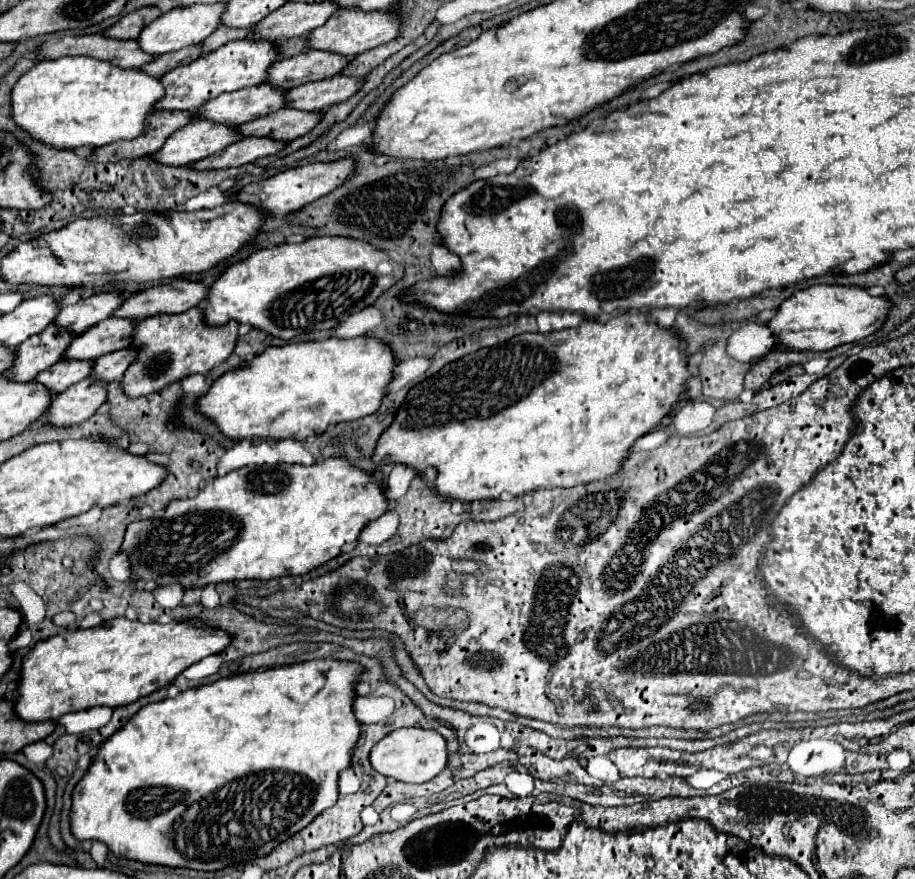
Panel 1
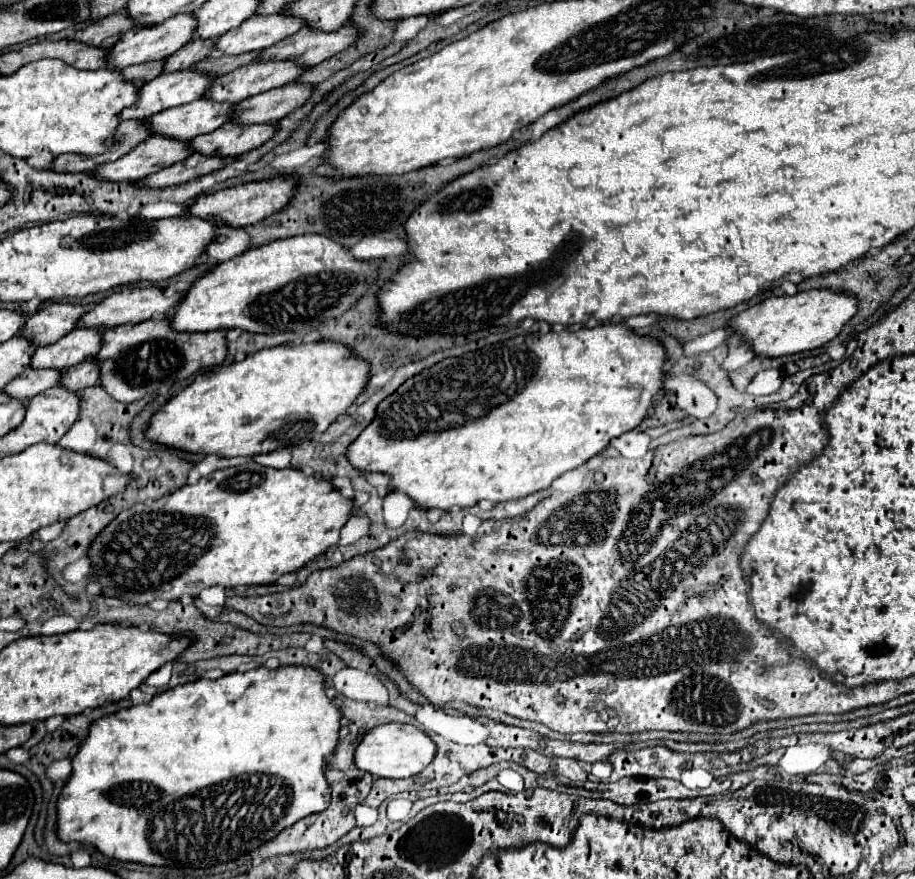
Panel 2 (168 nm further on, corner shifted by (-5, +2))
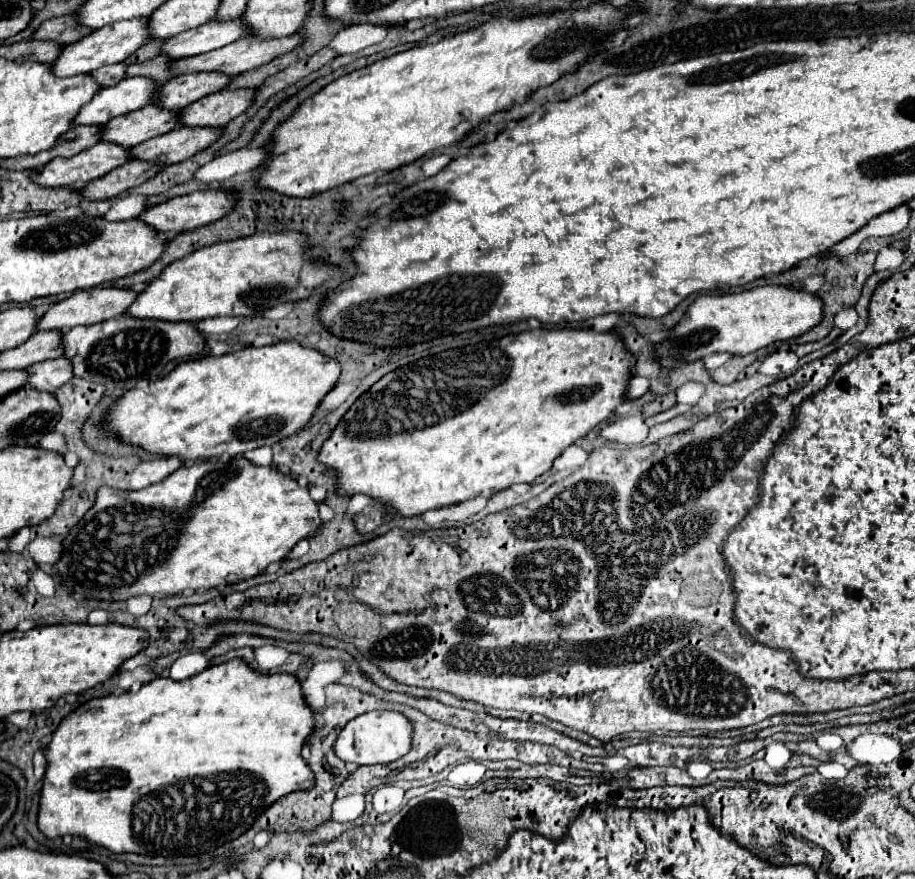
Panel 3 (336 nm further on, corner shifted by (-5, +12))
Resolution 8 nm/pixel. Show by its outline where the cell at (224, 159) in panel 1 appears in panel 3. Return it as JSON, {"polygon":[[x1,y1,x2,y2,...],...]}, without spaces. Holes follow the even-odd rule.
{"polygon":[[125,162,121,164,121,168,115,168,113,172,107,172,105,176,91,180,89,184,85,184,83,188,79,188,81,196,87,200,107,200,107,198,115,198,121,196,123,192,127,192,129,188,135,188,139,184,143,184,145,180,153,178,159,170,163,170,165,166,157,166,157,164,145,164,145,162]]}

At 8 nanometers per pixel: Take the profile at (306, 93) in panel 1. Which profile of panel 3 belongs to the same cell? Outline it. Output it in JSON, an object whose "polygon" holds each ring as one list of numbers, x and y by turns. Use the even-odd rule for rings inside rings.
{"polygon":[[221,90,179,110,179,124,189,128,221,128,247,110,255,90]]}

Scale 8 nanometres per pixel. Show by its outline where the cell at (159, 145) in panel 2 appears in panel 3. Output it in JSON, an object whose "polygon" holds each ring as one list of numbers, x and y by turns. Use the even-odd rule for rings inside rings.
{"polygon":[[99,142,85,152,79,152,71,158,53,158,43,168,31,172,35,184,43,188,59,188,59,186,73,186,81,188,85,182,93,178,105,176,113,168,121,166,129,160,129,150,121,148,119,144]]}

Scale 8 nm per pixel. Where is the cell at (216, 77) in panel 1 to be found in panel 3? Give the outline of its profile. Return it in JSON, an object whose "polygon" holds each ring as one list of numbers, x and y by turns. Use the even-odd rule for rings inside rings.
{"polygon":[[125,78,121,84,97,92,97,96,93,96,93,100,77,114,77,124,99,126,113,116,123,116,137,108,149,106,157,88,159,86,149,78]]}

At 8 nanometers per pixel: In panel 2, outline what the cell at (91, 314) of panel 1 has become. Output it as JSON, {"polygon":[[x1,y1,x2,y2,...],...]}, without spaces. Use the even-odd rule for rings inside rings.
{"polygon":[[45,304,35,316,31,316,25,322,25,328,21,334,29,336,37,346,47,346,57,342,59,338,63,338,65,334,69,334,69,330,77,328,77,318,81,318,81,314,85,314,87,306,81,304]]}

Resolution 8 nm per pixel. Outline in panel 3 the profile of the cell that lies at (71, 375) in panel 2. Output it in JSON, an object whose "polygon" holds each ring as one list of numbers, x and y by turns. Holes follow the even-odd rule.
{"polygon":[[67,358,43,360,27,368,27,386,33,386,41,392,55,392,65,384,65,380,71,378,73,378,73,370]]}

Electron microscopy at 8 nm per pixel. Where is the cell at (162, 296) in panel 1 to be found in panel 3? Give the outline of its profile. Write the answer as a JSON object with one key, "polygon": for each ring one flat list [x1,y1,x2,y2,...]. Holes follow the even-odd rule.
{"polygon":[[93,288,93,290,85,290,85,292,75,292,73,296,57,302,57,304,51,304,45,314,39,318,35,330,69,330,69,328,75,328,75,326,89,326,89,324,97,324,97,322,105,322,105,320,111,320,111,318,117,318,121,316,129,306,131,302,135,300,135,292,131,290,121,290,121,288]]}

